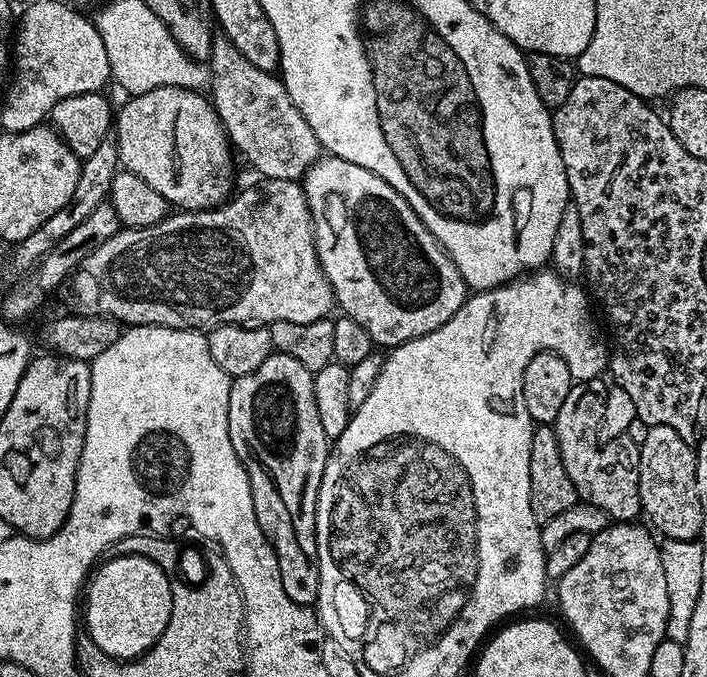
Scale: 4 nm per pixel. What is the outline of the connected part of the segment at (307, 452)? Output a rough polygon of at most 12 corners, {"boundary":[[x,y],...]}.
{"boundary":[[298,358],[232,381],[230,442],[289,598],[316,596]]}

